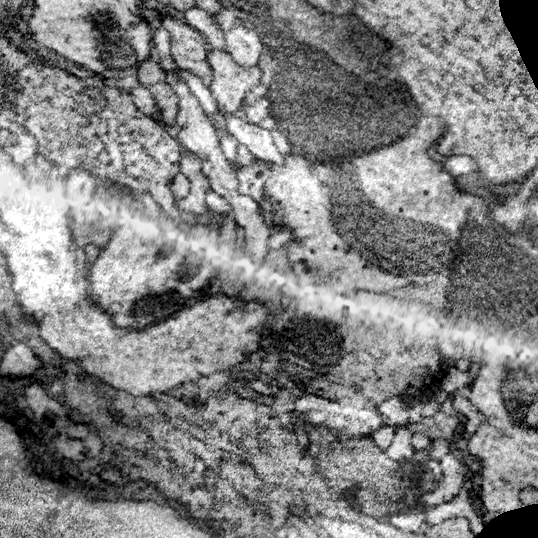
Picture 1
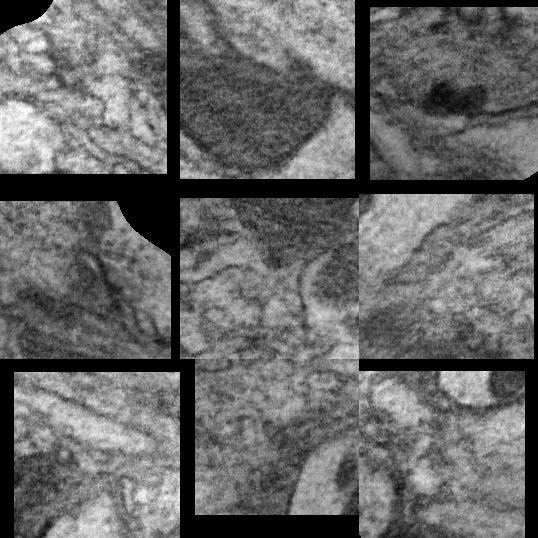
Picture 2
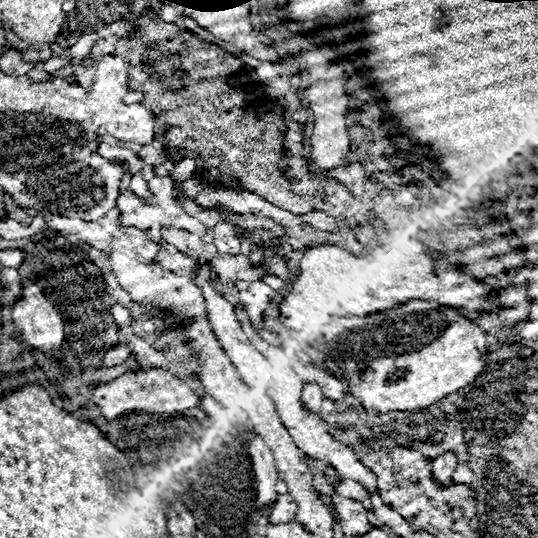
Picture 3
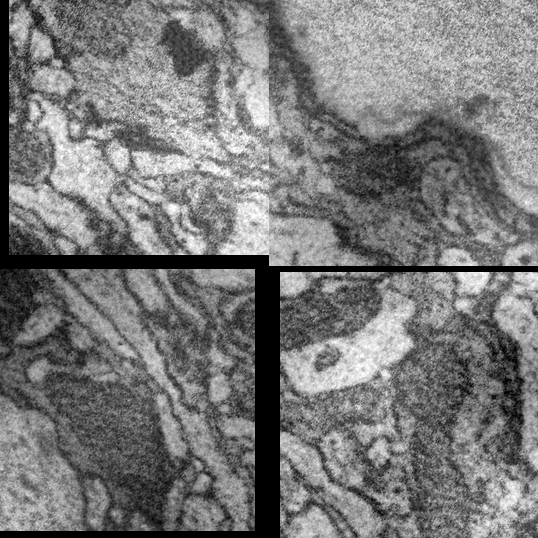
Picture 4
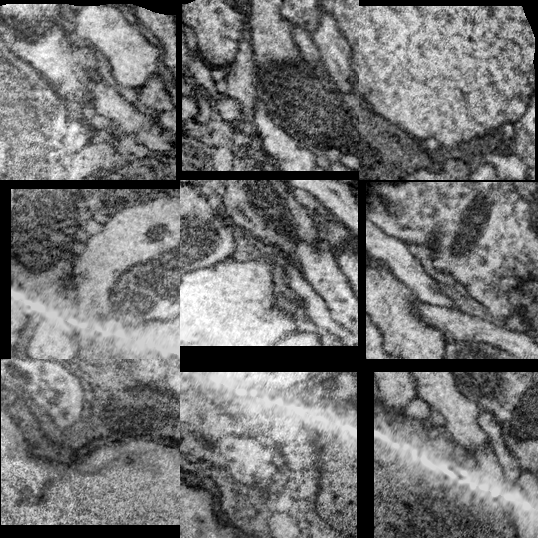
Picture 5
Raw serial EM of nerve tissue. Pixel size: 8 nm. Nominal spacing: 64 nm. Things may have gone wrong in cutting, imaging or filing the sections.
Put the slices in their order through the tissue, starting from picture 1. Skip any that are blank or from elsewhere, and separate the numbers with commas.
1, 2, 3, 4, 5

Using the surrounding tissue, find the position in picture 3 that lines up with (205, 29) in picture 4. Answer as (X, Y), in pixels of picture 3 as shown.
(274, 75)

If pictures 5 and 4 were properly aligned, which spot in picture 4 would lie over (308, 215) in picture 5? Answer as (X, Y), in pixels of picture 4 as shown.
(134, 322)

